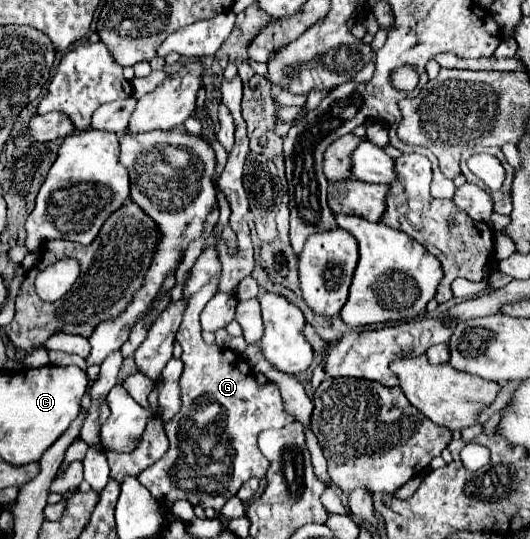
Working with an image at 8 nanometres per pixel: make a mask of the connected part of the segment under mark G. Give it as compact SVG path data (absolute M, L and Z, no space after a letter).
M209 247L199 255L191 269L191 277L183 287L183 301L187 307L177 331L177 341L183 347L181 359L185 363L185 371L179 381L181 409L165 423L165 433L171 443L167 453L143 471L143 485L161 501L165 519L173 519L169 507L177 499L213 507L213 503L227 503L235 497L247 479L265 477L269 461L257 447L257 435L263 429L285 427L295 421L283 411L279 387L271 381L259 387L243 355L219 345L205 345L199 327L199 313L217 293L219 271L221 267L215 247Z

